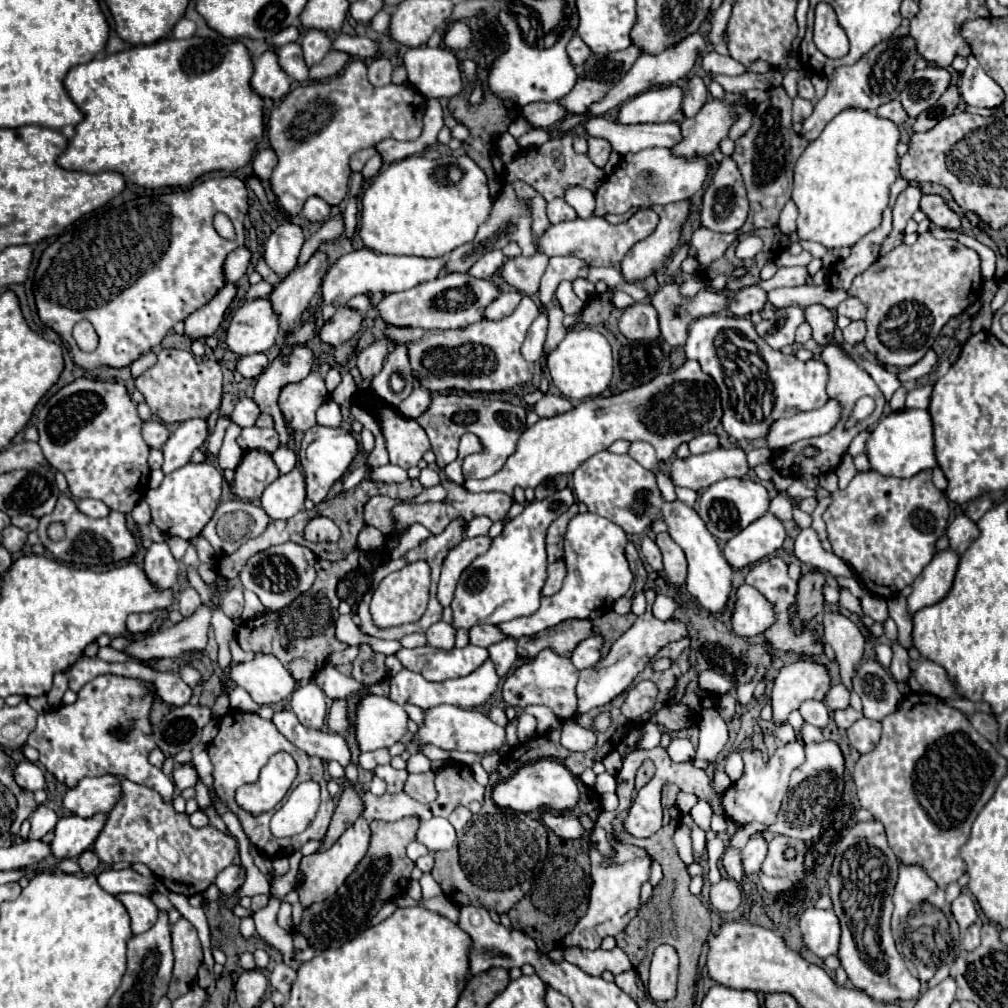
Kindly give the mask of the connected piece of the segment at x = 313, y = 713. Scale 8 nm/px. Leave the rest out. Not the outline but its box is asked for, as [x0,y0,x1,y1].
[291,684,327,730]

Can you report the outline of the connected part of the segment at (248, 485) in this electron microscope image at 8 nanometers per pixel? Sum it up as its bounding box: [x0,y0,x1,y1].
[231,450,279,500]

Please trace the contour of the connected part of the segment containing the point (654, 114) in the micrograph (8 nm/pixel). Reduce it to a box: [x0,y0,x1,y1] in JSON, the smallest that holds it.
[617,86,685,124]

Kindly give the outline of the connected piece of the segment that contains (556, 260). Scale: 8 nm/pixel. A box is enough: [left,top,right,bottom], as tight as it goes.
[539,256,589,304]

